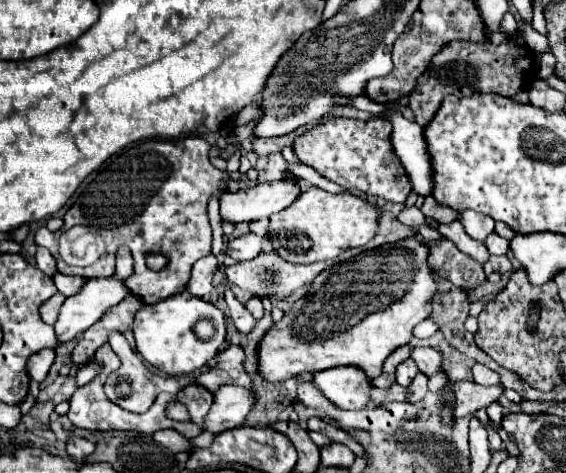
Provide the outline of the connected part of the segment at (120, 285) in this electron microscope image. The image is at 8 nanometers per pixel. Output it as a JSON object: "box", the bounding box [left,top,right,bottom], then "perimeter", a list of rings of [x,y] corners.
{"box":[54,248,134,342],"perimeter":[[[120,248],[118,254],[116,254],[116,272],[108,278],[92,278],[92,280],[86,280],[86,284],[80,288],[78,294],[74,296],[68,296],[62,304],[62,310],[60,310],[60,316],[54,324],[54,330],[56,330],[56,336],[60,342],[68,342],[72,338],[76,338],[78,334],[82,334],[84,330],[88,330],[94,322],[98,322],[104,312],[116,304],[120,304],[128,294],[128,286],[126,286],[126,280],[134,274],[134,258],[130,254],[130,250],[126,248]]]}

